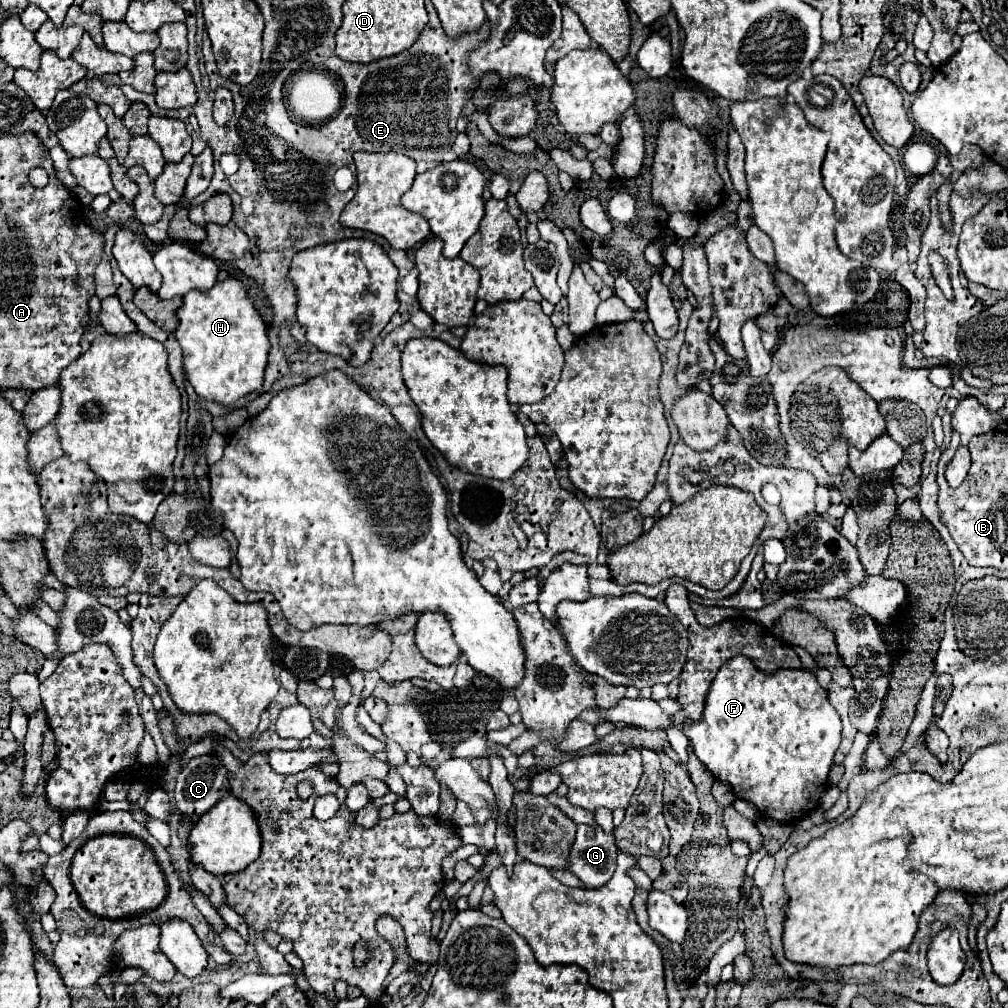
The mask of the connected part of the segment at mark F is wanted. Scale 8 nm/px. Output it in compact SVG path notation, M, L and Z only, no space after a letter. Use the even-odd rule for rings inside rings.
M736 656L732 660L728 660L716 674L716 678L712 680L712 686L706 694L706 706L704 706L704 712L702 712L702 718L700 722L684 722L682 724L682 732L684 736L688 738L694 754L698 756L698 760L714 774L716 780L728 784L734 794L740 798L740 800L748 800L752 804L756 804L760 816L764 818L772 818L776 822L782 822L782 824L792 824L796 820L800 820L802 816L806 816L808 812L816 810L818 808L818 800L820 800L820 794L826 790L826 782L828 782L828 770L830 770L830 764L834 762L834 752L838 750L840 746L840 716L836 712L836 708L830 704L828 700L828 692L818 684L816 676L808 670L778 670L774 674L766 674L762 670L758 670L750 658L746 656Z

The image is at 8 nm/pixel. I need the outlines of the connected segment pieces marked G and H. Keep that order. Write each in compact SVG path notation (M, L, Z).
M580 824L570 850L570 872L586 886L604 886L616 870L618 846L614 834L606 834L598 824Z
M226 278L208 292L188 292L176 314L180 326L174 334L184 350L184 372L200 398L228 406L262 386L270 352L268 328L240 280Z

